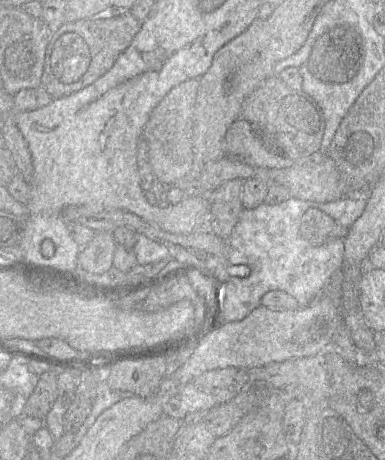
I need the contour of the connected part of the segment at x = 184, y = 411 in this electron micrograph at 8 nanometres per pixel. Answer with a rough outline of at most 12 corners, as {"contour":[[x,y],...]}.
{"contour":[[186,384],[164,404],[163,414],[183,420],[209,411],[216,399],[195,384]]}

